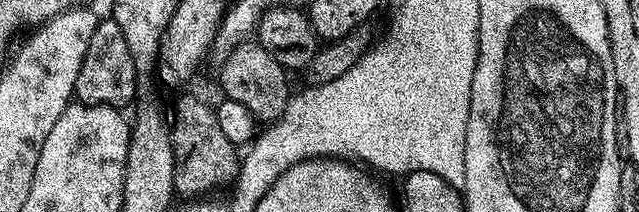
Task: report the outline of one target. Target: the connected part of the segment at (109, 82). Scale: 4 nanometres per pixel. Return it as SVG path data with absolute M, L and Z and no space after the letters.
M110 16L105 17L105 22L104 19L97 21L94 36L90 36L90 44L86 44L86 56L82 56L82 68L78 68L75 101L84 106L124 108L128 101L131 103L137 97L136 77L138 71L134 56L130 56L130 48L126 45L126 36L122 36L122 28L118 28L118 24Z

